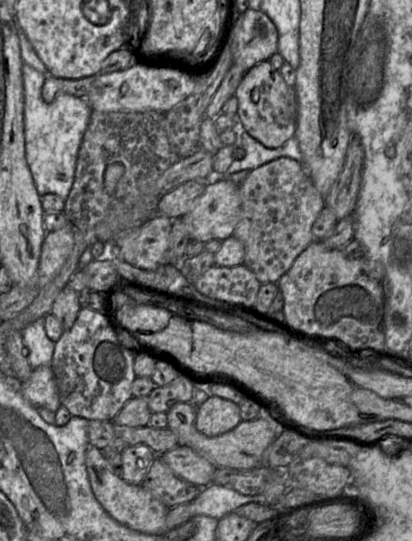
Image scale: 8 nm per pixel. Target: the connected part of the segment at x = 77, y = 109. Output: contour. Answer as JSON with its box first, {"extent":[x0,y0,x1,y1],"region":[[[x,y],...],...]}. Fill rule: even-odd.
{"extent":[22,66,92,201],"region":[[[22,66],[24,83],[24,136],[26,160],[40,196],[52,193],[64,201],[75,178],[78,152],[88,127],[92,109],[86,98],[71,94],[58,95],[51,103],[42,98],[47,76],[32,66]]]}

